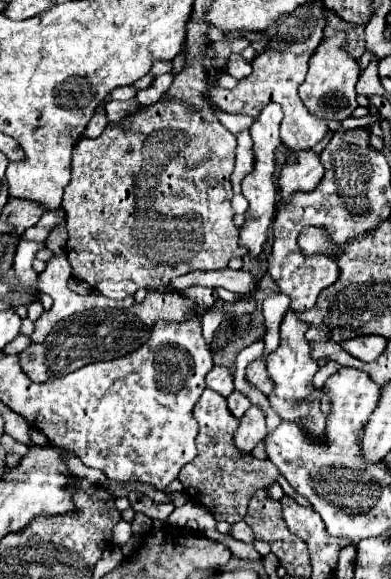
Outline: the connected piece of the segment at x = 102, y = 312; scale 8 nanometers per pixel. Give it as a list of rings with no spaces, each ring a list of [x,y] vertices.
[[[159,291],[149,293],[143,303],[135,303],[129,309],[93,309],[77,313],[75,317],[63,319],[51,329],[51,333],[47,335],[47,339],[51,341],[31,343],[27,349],[23,349],[19,353],[21,369],[25,371],[25,375],[29,375],[33,383],[45,383],[49,379],[77,371],[87,363],[109,361],[137,351],[137,347],[141,347],[149,339],[149,331],[157,321],[183,323],[189,317],[199,317],[199,315],[201,313],[197,313],[197,305],[191,299],[179,293],[159,293]]]

